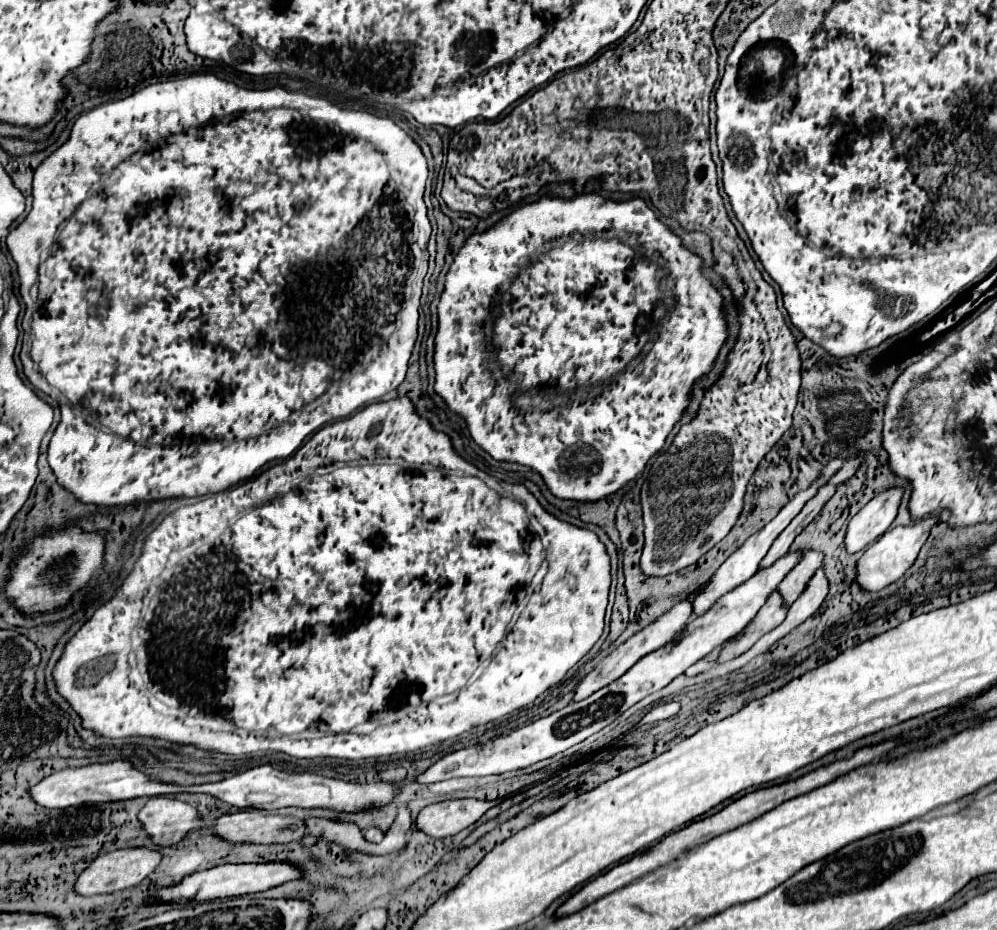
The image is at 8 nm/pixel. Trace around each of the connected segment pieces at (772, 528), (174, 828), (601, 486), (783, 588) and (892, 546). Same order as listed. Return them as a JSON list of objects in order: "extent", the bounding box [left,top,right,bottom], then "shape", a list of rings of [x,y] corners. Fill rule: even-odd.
[{"extent":[694,456,844,616],"shape":[[[836,456],[836,458],[832,458],[824,468],[822,468],[822,472],[820,472],[820,476],[818,476],[818,480],[810,486],[810,488],[806,488],[806,490],[802,490],[802,492],[798,492],[780,512],[778,512],[778,516],[772,520],[772,522],[768,522],[762,530],[758,530],[754,536],[750,536],[718,570],[716,570],[716,574],[700,588],[700,592],[698,592],[698,596],[696,596],[696,600],[694,600],[694,614],[696,616],[702,616],[722,594],[726,594],[726,592],[730,592],[732,588],[736,588],[736,586],[740,586],[742,582],[746,582],[748,578],[752,578],[756,572],[758,572],[758,568],[760,568],[760,560],[764,558],[764,554],[770,550],[770,546],[772,546],[772,542],[780,536],[780,532],[792,522],[792,518],[804,508],[804,504],[812,498],[812,496],[816,496],[816,492],[820,490],[820,486],[824,486],[840,468],[842,468],[842,464],[844,464],[844,458],[840,458],[840,456]]]},{"extent":[138,796,208,844],"shape":[[[154,796],[140,810],[138,820],[144,824],[146,832],[154,838],[154,844],[176,844],[190,830],[206,828],[208,824],[200,822],[200,814],[196,808],[182,800]]]},{"extent":[434,192,728,502],"shape":[[[596,192],[576,194],[574,198],[542,196],[536,202],[530,202],[530,204],[524,204],[524,206],[512,210],[508,216],[504,216],[500,222],[496,222],[486,232],[472,234],[470,238],[466,238],[464,246],[454,256],[454,262],[446,274],[444,292],[442,292],[440,304],[438,304],[438,332],[436,332],[436,340],[434,340],[434,370],[436,370],[434,392],[438,396],[442,396],[442,400],[450,408],[450,412],[454,412],[466,420],[472,440],[484,452],[488,452],[494,460],[516,462],[516,464],[536,470],[544,478],[548,490],[556,498],[578,500],[578,502],[598,502],[598,500],[618,492],[626,484],[634,482],[634,478],[642,474],[646,462],[656,452],[662,450],[674,424],[680,422],[686,408],[690,406],[692,386],[696,384],[696,380],[700,380],[702,376],[706,376],[712,370],[712,366],[718,358],[718,352],[726,344],[726,340],[728,340],[728,322],[726,322],[726,314],[724,314],[722,294],[710,282],[710,278],[706,278],[702,274],[702,258],[698,254],[690,252],[682,244],[682,240],[662,220],[658,220],[654,210],[650,210],[642,198],[606,200]],[[620,232],[624,232],[628,236],[638,232],[640,236],[636,236],[636,242],[634,242],[636,246],[630,246],[628,240],[618,236]],[[668,284],[672,286],[672,296],[676,300],[676,308],[670,308],[670,314],[666,314],[666,310],[660,314],[660,312],[656,312],[656,308],[666,298],[664,292],[668,290]],[[488,318],[492,318],[492,336],[490,338],[482,330],[482,322]],[[482,362],[496,362],[498,368],[490,370]],[[532,388],[552,390],[554,402],[558,400],[558,404],[550,412],[532,410],[528,414],[518,414],[512,408],[510,398],[524,394]]]},{"extent":[778,554,822,606],"shape":[[[820,554],[814,556],[814,558],[802,560],[802,562],[780,582],[778,590],[780,590],[780,594],[784,596],[784,600],[786,600],[788,606],[792,604],[792,600],[796,600],[796,598],[804,592],[804,588],[806,588],[810,576],[816,572],[816,568],[818,568],[820,564],[822,564]]]},{"extent":[858,516,938,592],"shape":[[[928,516],[928,518],[922,518],[922,520],[918,520],[914,524],[908,524],[908,526],[890,528],[878,542],[868,546],[864,556],[858,560],[858,584],[864,590],[876,592],[876,590],[882,590],[888,584],[896,582],[914,564],[920,548],[928,540],[930,530],[936,522],[938,522],[938,516]]]}]

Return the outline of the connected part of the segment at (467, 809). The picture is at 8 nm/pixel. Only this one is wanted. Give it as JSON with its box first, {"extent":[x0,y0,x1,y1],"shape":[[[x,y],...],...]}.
{"extent":[418,798,490,838],"shape":[[[476,798],[440,802],[440,808],[434,804],[418,814],[418,828],[432,838],[448,838],[474,824],[490,806],[488,800]]]}

